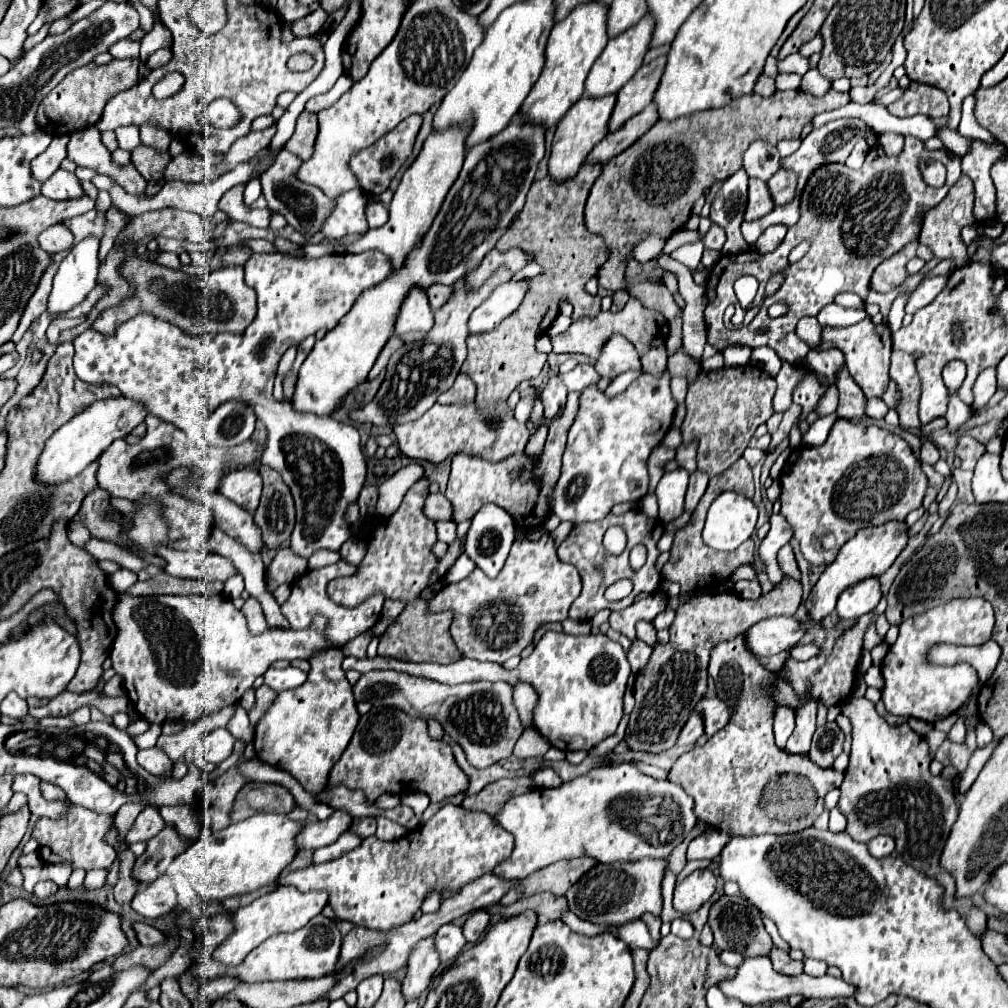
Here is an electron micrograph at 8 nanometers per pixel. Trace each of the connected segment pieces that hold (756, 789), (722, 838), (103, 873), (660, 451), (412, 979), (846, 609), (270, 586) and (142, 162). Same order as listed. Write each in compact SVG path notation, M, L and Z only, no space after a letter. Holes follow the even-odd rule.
M739 634L739 636L735 636L733 640L727 640L727 642L719 642L713 650L711 650L711 662L709 662L709 674L713 676L713 680L715 680L715 686L717 686L717 696L721 698L721 700L725 700L731 708L733 708L733 716L731 716L731 720L729 720L729 724L721 730L721 732L717 732L715 736L711 736L709 740L707 740L707 744L701 748L701 746L695 746L691 752L687 752L683 758L679 758L675 764L673 764L673 768L671 768L671 772L669 772L669 780L671 782L675 782L675 784L679 784L679 786L683 786L691 796L693 796L693 800L695 800L695 814L697 814L697 818L699 820L703 820L703 822L707 822L707 824L711 824L713 828L719 828L719 830L729 830L733 836L759 836L759 834L791 834L791 832L799 832L799 830L803 830L803 828L807 828L807 826L811 826L811 822L823 812L823 798L825 798L825 794L829 792L829 790L833 790L833 788L839 788L841 786L841 782L843 782L843 774L841 772L837 772L837 770L833 770L833 768L829 768L829 770L823 770L823 768L817 768L815 764L811 764L811 760L805 756L789 756L785 750L779 750L777 746L775 746L775 740L773 740L773 698L767 694L767 688L771 686L771 682L773 682L773 672L769 672L769 670L765 670L761 664L759 664L759 660L755 658L755 656L751 656L751 652L747 652L747 642L745 642L745 634ZM783 774L795 774L795 776L803 776L803 778L807 778L809 782L811 782L811 788L813 788L813 792L811 792L811 800L807 802L807 800L803 800L803 802L799 802L799 804L793 804L793 806L799 806L799 808L795 808L795 812L785 812L785 816L783 816L783 820L781 818L777 818L777 816L769 816L767 812L765 812L765 808L761 806L761 796L763 796L763 792L765 792L765 788L769 786L769 782L773 780L773 778L777 778L777 776L783 776Z
M713 830L709 834L703 834L703 836L695 838L689 844L687 860L695 860L695 858L715 858L715 856L719 856L719 852L727 844L727 840L731 840L731 834L729 832Z
M101 868L101 870L89 870L87 876L85 876L85 886L87 888L99 888L105 884L105 878L107 878L107 868Z
M659 446L653 450L651 458L649 458L649 474L651 474L651 486L649 486L649 492L655 490L657 482L661 480L661 476L665 474L665 464L669 460L675 458L675 450L673 448L667 448L667 446Z
M435 936L419 940L415 948L411 948L411 956L407 960L407 976L403 980L403 994L407 1000L417 998L431 982L439 962L439 952L435 952Z
M865 578L859 584L849 586L837 600L837 614L839 618L851 620L871 612L881 600L881 584L879 578Z
M290 547L279 549L277 556L273 558L269 570L265 572L269 582L267 582L267 590L273 592L279 584L291 584L293 580L297 580L303 572L307 572L307 560L301 556L295 556L295 552L291 552Z
M139 144L135 150L131 150L131 164L139 170L139 174L149 180L161 180L165 166L169 162L169 152L157 154L153 148Z

